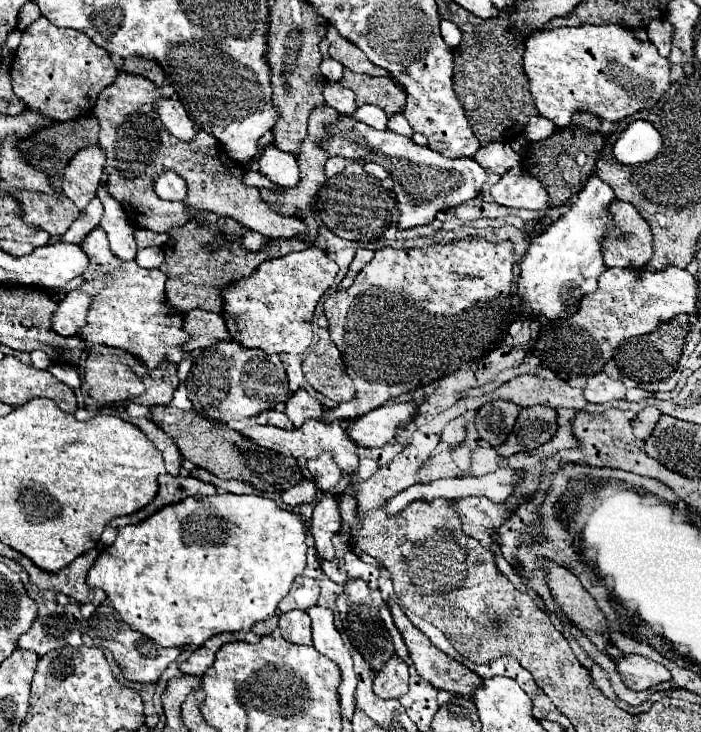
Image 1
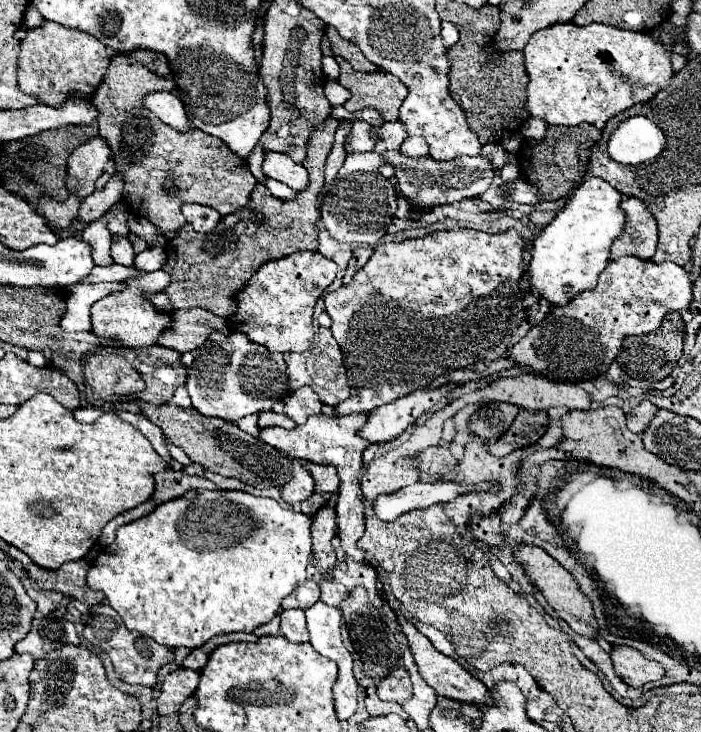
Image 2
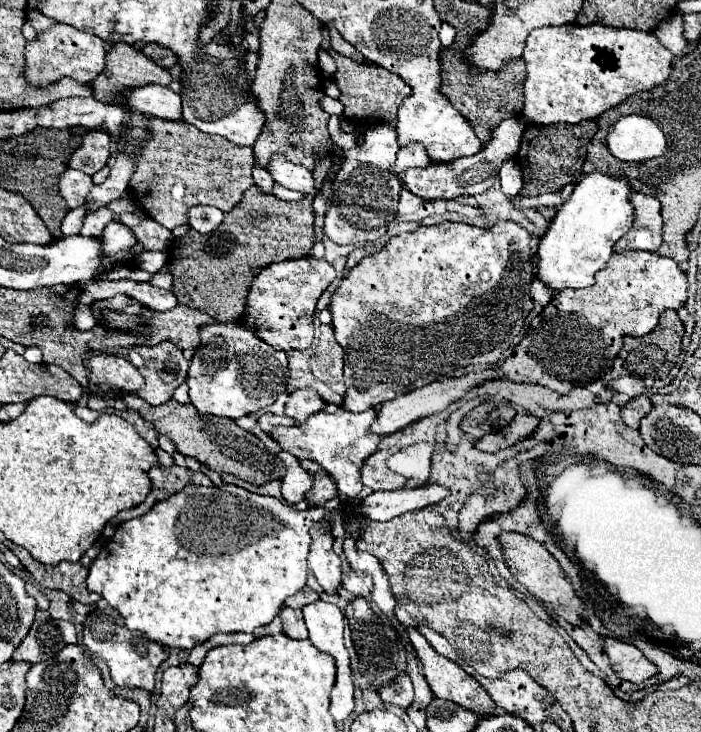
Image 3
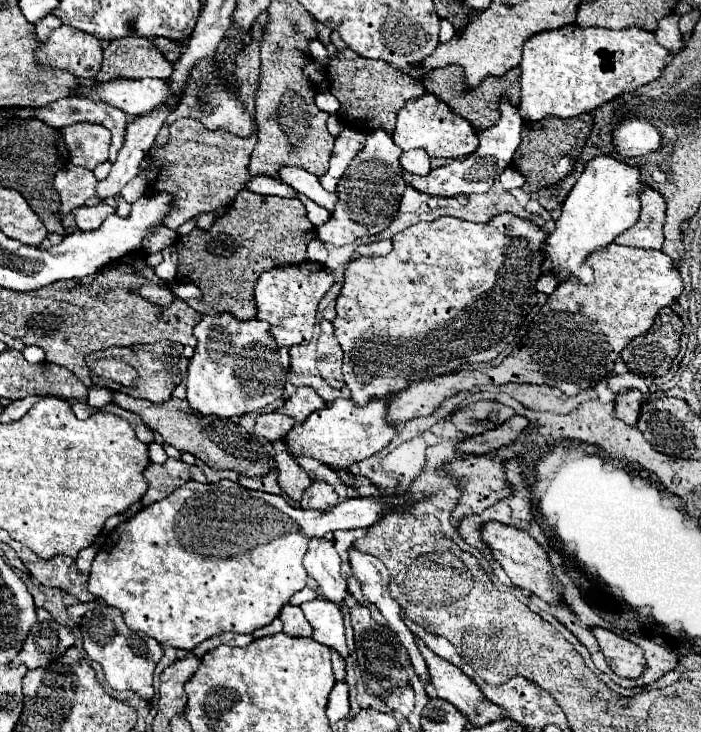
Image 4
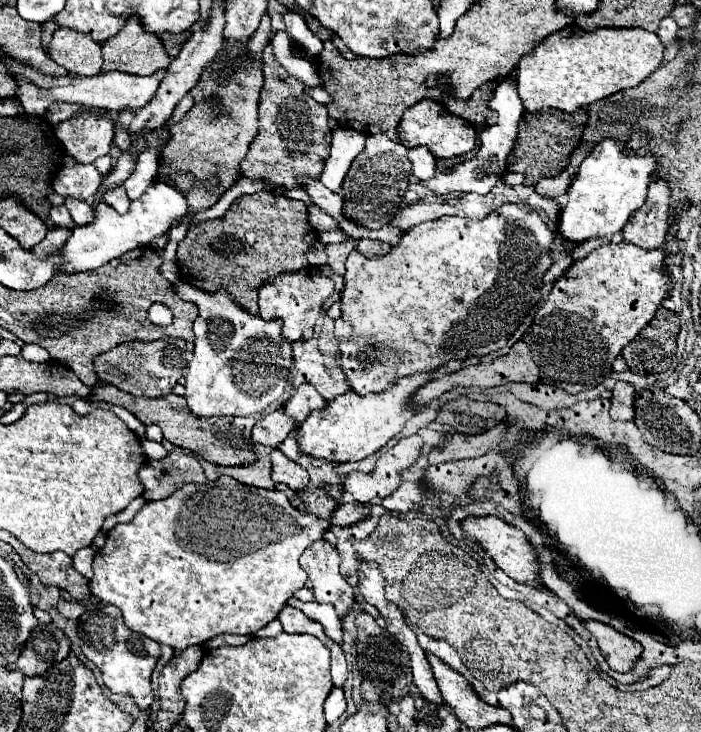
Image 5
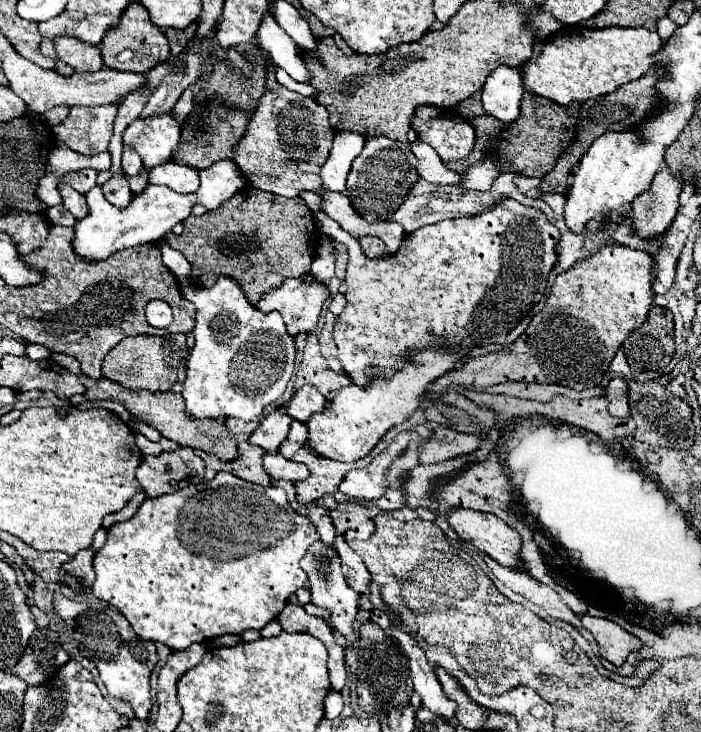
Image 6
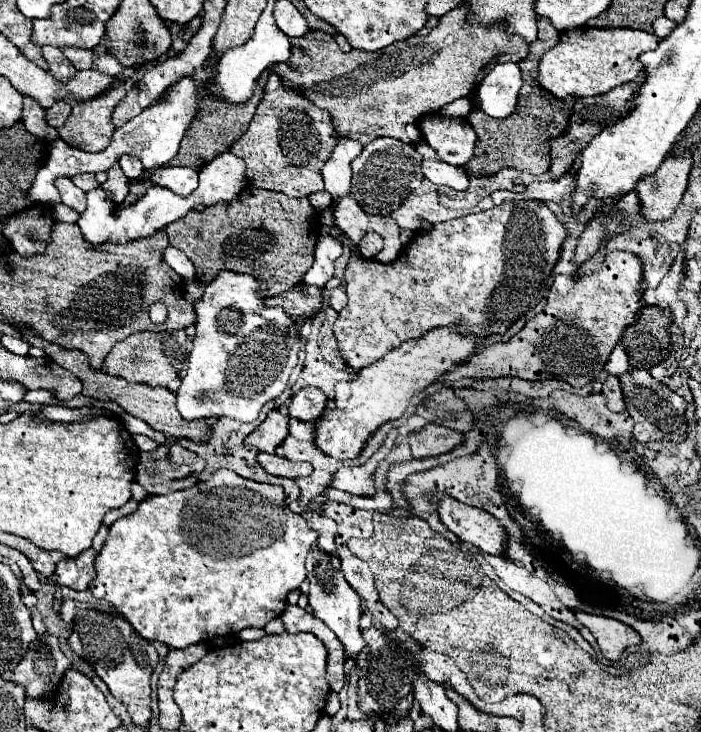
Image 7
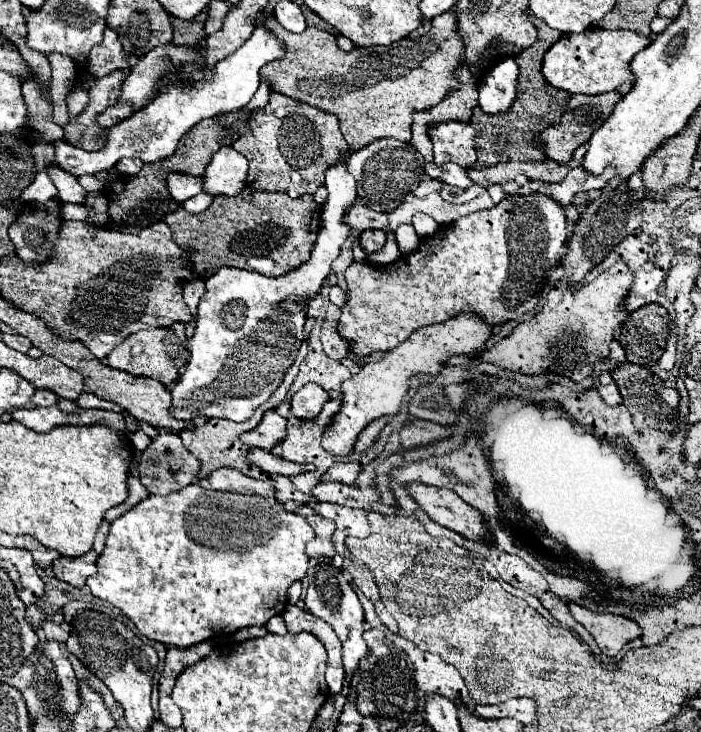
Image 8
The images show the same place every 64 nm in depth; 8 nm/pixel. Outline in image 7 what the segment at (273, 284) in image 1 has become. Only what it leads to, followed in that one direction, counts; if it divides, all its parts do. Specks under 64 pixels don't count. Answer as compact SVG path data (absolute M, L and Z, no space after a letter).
M294 286L288 292L282 292L274 298L268 298L266 304L268 306L282 306L286 308L286 312L300 322L302 316L312 316L320 310L320 302L322 302L322 290L316 286Z

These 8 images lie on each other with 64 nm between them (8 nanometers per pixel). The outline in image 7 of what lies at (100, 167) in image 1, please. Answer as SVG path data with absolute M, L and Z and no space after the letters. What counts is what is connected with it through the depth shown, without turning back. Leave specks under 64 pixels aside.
M116 76L112 86L106 88L100 96L86 100L86 104L72 104L72 114L68 116L66 124L58 128L60 138L76 148L82 148L84 152L104 150L114 128L108 116L124 96L124 78Z

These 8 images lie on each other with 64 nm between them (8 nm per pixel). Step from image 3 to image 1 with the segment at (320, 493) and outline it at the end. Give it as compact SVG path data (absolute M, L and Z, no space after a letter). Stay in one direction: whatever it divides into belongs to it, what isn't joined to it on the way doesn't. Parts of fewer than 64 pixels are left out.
M320 456L316 460L308 460L308 470L310 470L318 490L322 490L322 492L332 492L334 486L342 478L342 472L336 466L336 462L332 460L332 456Z

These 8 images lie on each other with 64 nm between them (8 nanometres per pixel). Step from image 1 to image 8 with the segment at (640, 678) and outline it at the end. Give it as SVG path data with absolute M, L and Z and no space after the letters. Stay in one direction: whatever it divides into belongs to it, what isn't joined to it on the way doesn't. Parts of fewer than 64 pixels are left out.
M570 602L568 608L572 616L594 636L598 648L606 656L616 656L628 640L638 638L642 632L640 626L626 616L592 612L576 602Z

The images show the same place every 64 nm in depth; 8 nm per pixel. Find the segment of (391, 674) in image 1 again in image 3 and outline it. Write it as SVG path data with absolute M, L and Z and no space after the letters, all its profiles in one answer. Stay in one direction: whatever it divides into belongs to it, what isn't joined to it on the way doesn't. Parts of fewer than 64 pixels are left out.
M404 674L404 676L398 676L394 680L394 684L380 688L380 698L386 704L394 704L394 706L400 706L400 708L408 710L412 700L414 700L414 690L412 690L410 678Z

